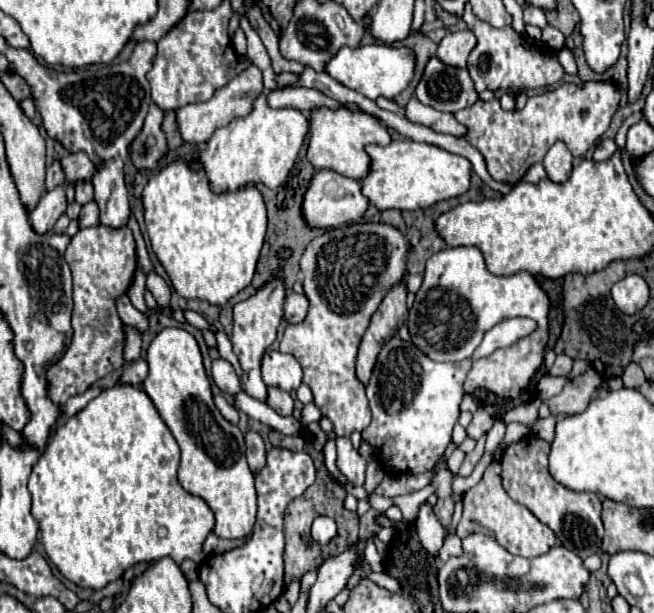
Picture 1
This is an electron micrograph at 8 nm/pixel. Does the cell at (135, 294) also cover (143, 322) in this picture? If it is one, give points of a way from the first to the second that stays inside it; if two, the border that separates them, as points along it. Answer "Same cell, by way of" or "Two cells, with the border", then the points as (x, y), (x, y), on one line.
Two cells, with the border (126, 295), (129, 297), (131, 304), (133, 304), (133, 306), (135, 306), (137, 310), (140, 310), (141, 312), (143, 312), (143, 314), (146, 314)

